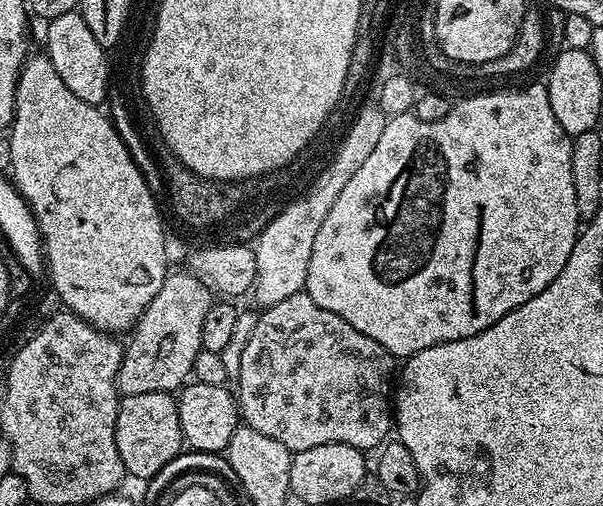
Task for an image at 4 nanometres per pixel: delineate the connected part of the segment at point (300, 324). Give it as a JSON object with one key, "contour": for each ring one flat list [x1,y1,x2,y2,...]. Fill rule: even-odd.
{"contour":[[302,291,288,296,287,299,275,303,269,308,260,310,258,322,247,341,247,347,243,350,242,362,235,380,235,386,237,386,235,393,239,398,239,413,244,424,259,431,259,435,267,435,270,439,275,439,275,443,283,443,283,447,287,447,293,453,302,453,311,447,323,447,323,443,347,443,362,451,370,451,369,449,373,448,376,450,391,433,391,381,389,385,389,376,392,373,394,376,395,365,393,369,393,364,395,364,395,358,392,353,387,351,387,347,383,347,379,343,375,343,375,339,363,335,363,331,355,331,355,327,351,327,351,323,347,323,347,319,339,319,339,315,335,315,331,311,323,311,323,307,319,307,319,303,315,303,315,299,311,299,309,293]]}

